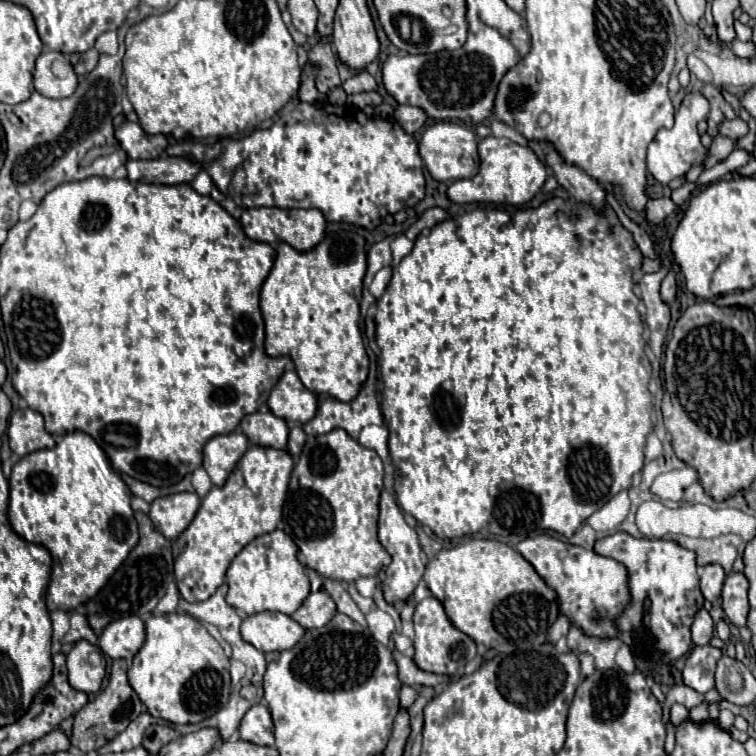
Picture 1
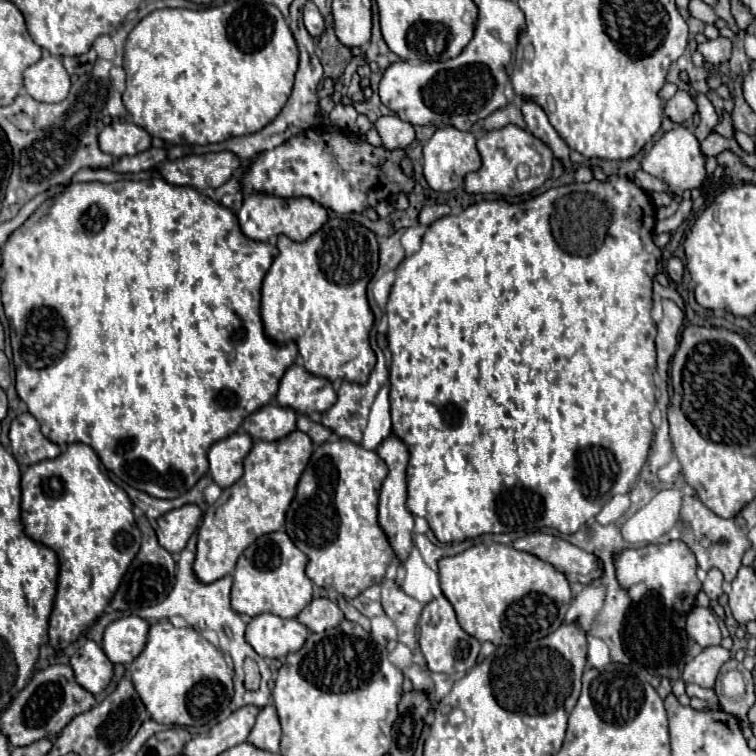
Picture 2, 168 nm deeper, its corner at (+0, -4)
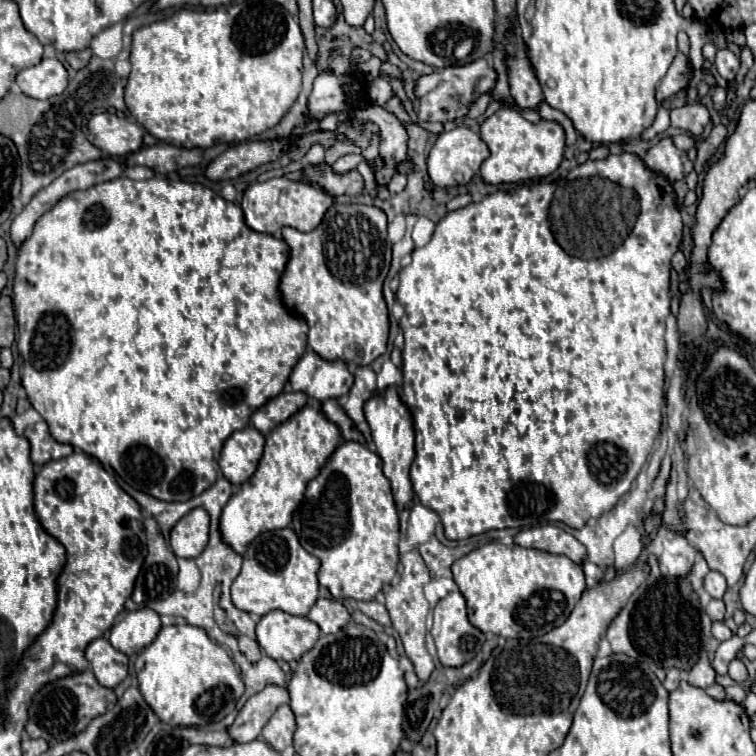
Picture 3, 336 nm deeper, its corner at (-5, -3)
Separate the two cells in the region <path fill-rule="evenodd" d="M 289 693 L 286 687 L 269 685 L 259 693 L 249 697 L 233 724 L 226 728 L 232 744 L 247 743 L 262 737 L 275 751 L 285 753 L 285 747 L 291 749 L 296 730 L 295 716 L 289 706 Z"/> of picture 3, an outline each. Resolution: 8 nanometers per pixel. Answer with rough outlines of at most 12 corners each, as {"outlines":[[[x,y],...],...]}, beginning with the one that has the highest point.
{"outlines":[[[269,685],[249,697],[226,728],[232,744],[261,737],[286,687]],[[289,704],[279,706],[261,737],[275,751],[291,749],[296,730]]]}

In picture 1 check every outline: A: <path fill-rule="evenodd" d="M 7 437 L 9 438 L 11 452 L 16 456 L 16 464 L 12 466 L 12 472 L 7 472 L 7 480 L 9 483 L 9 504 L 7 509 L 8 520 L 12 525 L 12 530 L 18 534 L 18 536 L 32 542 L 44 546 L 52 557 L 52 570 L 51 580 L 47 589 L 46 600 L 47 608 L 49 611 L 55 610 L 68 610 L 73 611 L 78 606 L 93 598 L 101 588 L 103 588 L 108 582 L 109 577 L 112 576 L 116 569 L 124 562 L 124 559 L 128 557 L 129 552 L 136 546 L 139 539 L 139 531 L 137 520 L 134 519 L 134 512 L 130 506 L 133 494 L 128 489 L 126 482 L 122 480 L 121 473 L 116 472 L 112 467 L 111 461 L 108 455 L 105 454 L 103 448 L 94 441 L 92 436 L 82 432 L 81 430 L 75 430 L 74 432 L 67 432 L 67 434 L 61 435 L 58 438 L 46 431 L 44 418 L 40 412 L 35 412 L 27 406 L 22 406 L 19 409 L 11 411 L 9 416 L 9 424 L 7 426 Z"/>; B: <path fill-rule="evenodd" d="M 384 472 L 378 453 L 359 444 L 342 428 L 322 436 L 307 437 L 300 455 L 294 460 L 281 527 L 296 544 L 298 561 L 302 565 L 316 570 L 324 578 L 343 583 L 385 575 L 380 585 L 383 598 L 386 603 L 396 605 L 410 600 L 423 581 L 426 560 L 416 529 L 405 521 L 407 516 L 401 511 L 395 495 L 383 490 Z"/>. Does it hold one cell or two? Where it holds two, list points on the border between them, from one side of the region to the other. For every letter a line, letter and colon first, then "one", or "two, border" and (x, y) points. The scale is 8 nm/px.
A: two, border (56, 438), (56, 443), (51, 447), (37, 449), (16, 458)
B: two, border (383, 490), (378, 504), (377, 538), (390, 557), (383, 574)

